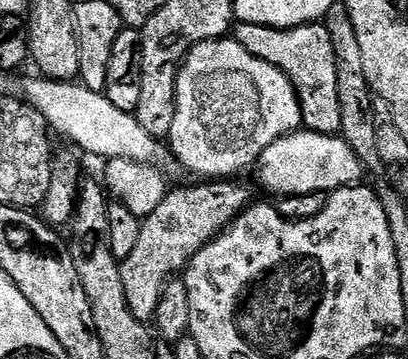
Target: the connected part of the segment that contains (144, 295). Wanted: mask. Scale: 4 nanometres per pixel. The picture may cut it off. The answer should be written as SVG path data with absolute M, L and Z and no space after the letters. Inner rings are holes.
M206 179L198 183L202 185L186 185L183 189L171 188L160 207L156 207L152 215L144 218L140 227L140 240L136 242L135 249L128 254L128 259L120 262L120 279L124 282L124 295L127 296L128 305L132 307L132 315L136 315L136 319L153 322L160 295L164 295L166 284L175 280L185 270L189 261L251 204L249 187L233 185L234 183L230 179Z

